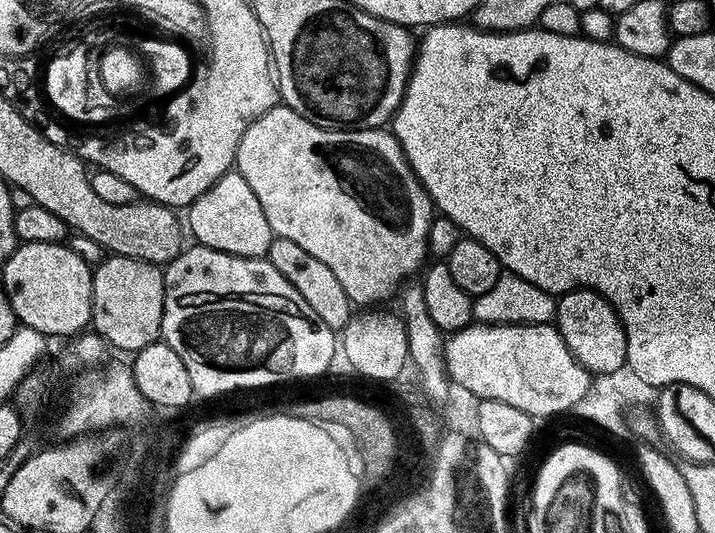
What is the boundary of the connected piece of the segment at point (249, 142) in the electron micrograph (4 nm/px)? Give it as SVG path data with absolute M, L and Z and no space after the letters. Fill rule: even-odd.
M275 106L262 113L242 134L237 146L234 168L242 178L246 178L246 182L250 182L250 190L254 190L254 198L258 198L258 202L262 202L262 214L266 214L266 222L270 222L273 233L279 239L289 240L302 246L302 250L306 250L306 254L314 254L314 258L318 258L318 262L330 266L334 278L338 278L338 282L342 282L342 290L346 290L348 299L352 301L353 305L372 306L377 303L375 300L388 300L391 296L393 299L405 281L415 277L412 275L416 271L416 275L421 271L428 256L428 231L430 222L434 218L434 205L423 184L412 173L412 167L409 166L408 159L404 157L402 146L387 127L325 126L323 123L306 119L292 108Z

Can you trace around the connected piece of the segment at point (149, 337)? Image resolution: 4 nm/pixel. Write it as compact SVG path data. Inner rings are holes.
M109 255L95 265L92 274L92 323L105 345L135 354L162 336L164 273L155 264L129 256Z

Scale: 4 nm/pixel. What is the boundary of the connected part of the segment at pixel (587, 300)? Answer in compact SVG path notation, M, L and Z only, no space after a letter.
M577 286L563 293L556 302L554 327L573 358L593 377L610 374L626 364L626 334L620 317L597 292Z

